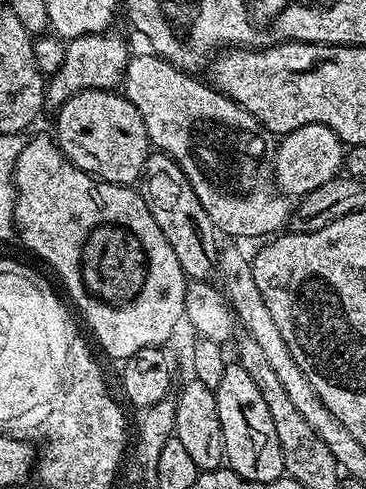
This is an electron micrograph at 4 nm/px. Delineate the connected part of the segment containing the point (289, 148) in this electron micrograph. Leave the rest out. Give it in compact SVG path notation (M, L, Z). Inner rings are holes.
M304 125L292 133L281 136L274 151L274 182L279 191L290 197L303 197L320 185L325 185L344 171L347 148L342 138L328 125Z

